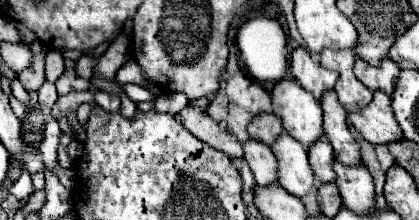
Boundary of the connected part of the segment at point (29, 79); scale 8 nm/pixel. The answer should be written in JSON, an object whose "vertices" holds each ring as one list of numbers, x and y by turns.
{"vertices":[[33,42,31,52,33,52,31,66,17,74,17,78,21,80,21,84,27,92,29,90,39,90,41,84,45,82,45,54,47,54,47,48,45,48,43,42]]}

